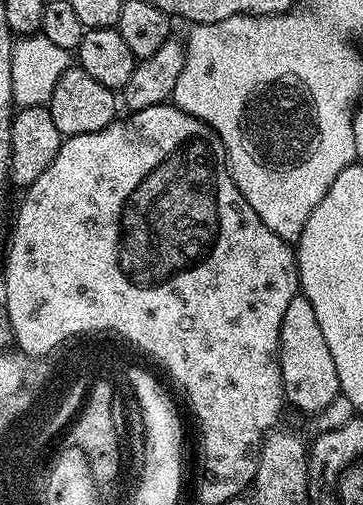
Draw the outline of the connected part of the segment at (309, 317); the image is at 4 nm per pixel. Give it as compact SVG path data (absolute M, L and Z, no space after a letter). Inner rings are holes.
M297 295L285 310L285 318L281 318L279 331L279 369L283 379L283 394L288 405L300 408L310 414L319 413L341 395L339 379L337 378L337 365L333 363L333 354L329 354L329 345L325 343L325 334L317 322L317 313L313 310L313 302L305 295Z

